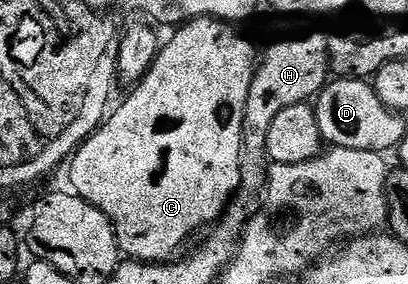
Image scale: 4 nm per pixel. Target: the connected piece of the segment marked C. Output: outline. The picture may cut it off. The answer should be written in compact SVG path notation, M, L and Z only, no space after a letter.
M202 16L198 20L189 20L183 26L177 27L175 31L173 31L176 33L174 33L169 40L166 40L166 43L163 45L163 47L161 47L160 53L156 55L155 62L150 66L150 70L144 76L143 80L141 80L135 88L131 89L131 91L127 93L128 97L126 97L125 100L117 106L116 113L114 113L114 108L114 111L107 117L107 119L105 119L104 123L101 124L100 127L97 128L96 131L93 132L92 135L89 136L79 148L76 149L74 155L71 157L70 163L67 165L67 168L69 167L68 180L70 183L72 183L72 185L70 185L71 191L75 193L75 195L81 196L81 198L86 202L90 202L90 206L94 206L98 210L102 210L102 214L106 214L106 218L112 223L113 230L116 231L116 240L118 243L120 243L121 253L123 253L125 257L134 260L142 260L145 262L171 261L173 257L177 255L175 252L178 251L179 248L182 247L183 244L186 243L187 240L190 239L200 227L203 226L203 224L208 224L207 226L215 225L217 221L223 217L224 213L228 211L230 205L233 203L234 197L232 197L232 195L234 195L239 188L242 188L242 167L240 168L240 160L242 161L242 157L244 156L244 115L246 114L246 102L250 98L250 86L252 85L254 74L256 73L256 65L258 63L258 48L256 52L255 46L252 45L251 38L248 36L243 36L243 34L240 33L236 28L239 27L237 27L235 23L227 20L214 20L210 16Z

